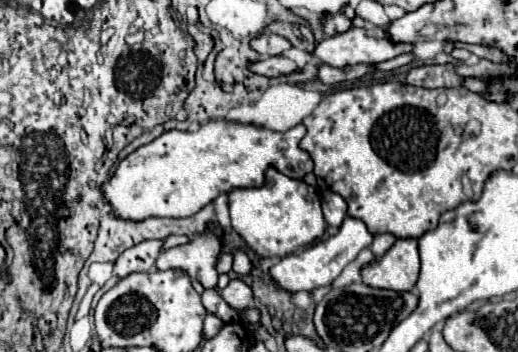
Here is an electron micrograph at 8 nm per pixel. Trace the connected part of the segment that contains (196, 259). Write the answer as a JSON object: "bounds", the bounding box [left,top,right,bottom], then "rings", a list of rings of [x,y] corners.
{"bounds":[157,230,223,288],"rings":[[[209,230],[199,234],[197,238],[191,238],[187,244],[169,248],[161,252],[157,260],[159,270],[167,268],[181,268],[187,270],[191,278],[197,278],[203,288],[215,288],[217,286],[217,258],[221,254],[223,240],[217,232]]]}

